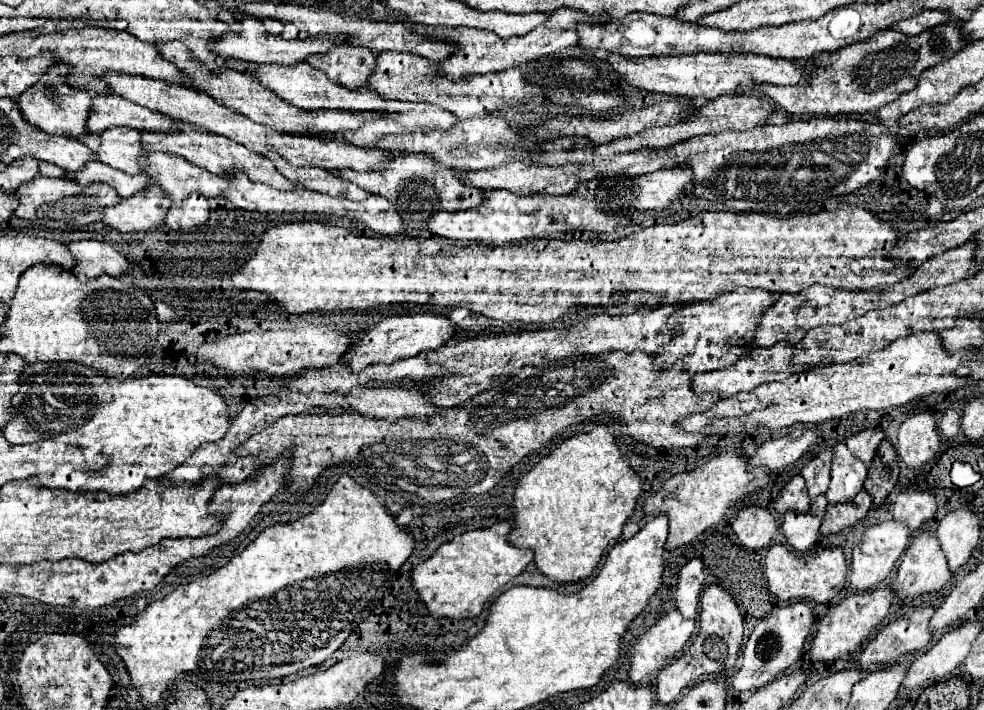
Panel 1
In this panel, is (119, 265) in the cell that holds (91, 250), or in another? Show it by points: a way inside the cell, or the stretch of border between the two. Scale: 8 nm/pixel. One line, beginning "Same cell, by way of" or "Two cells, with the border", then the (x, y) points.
Same cell, by way of (104, 262)

